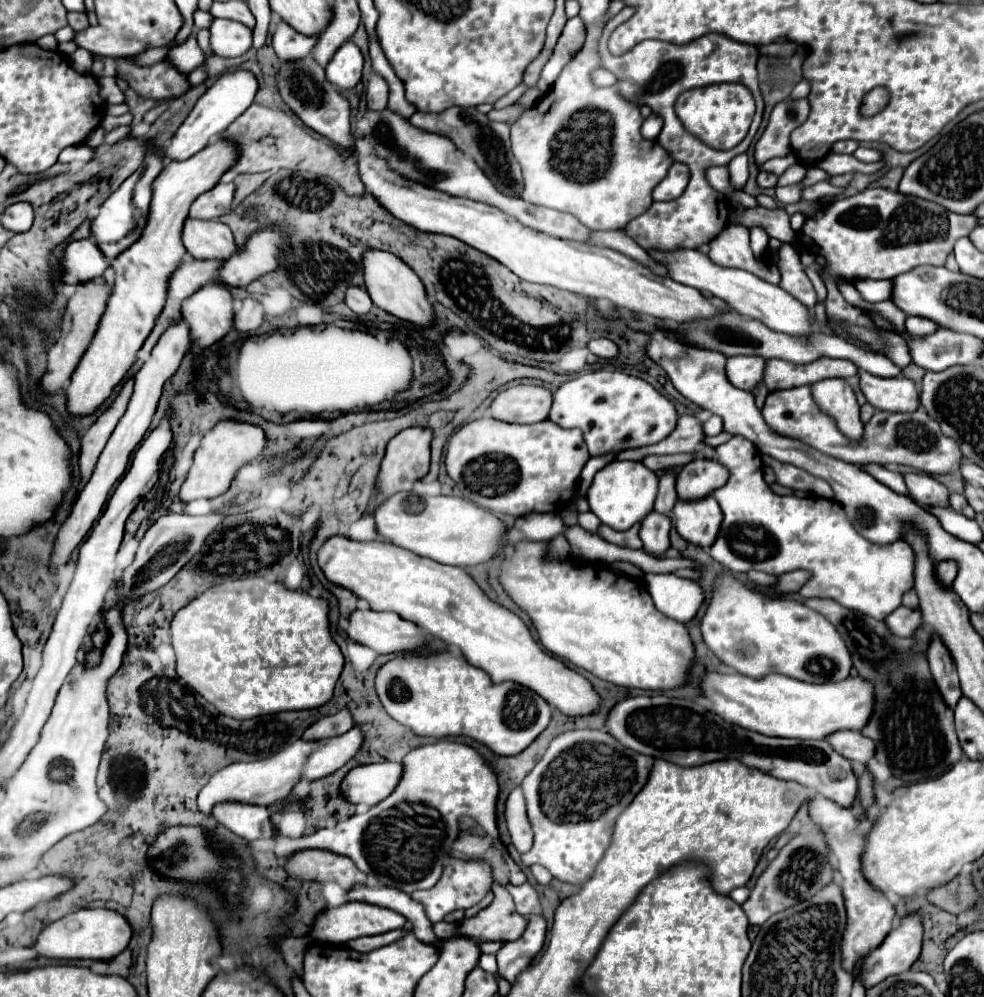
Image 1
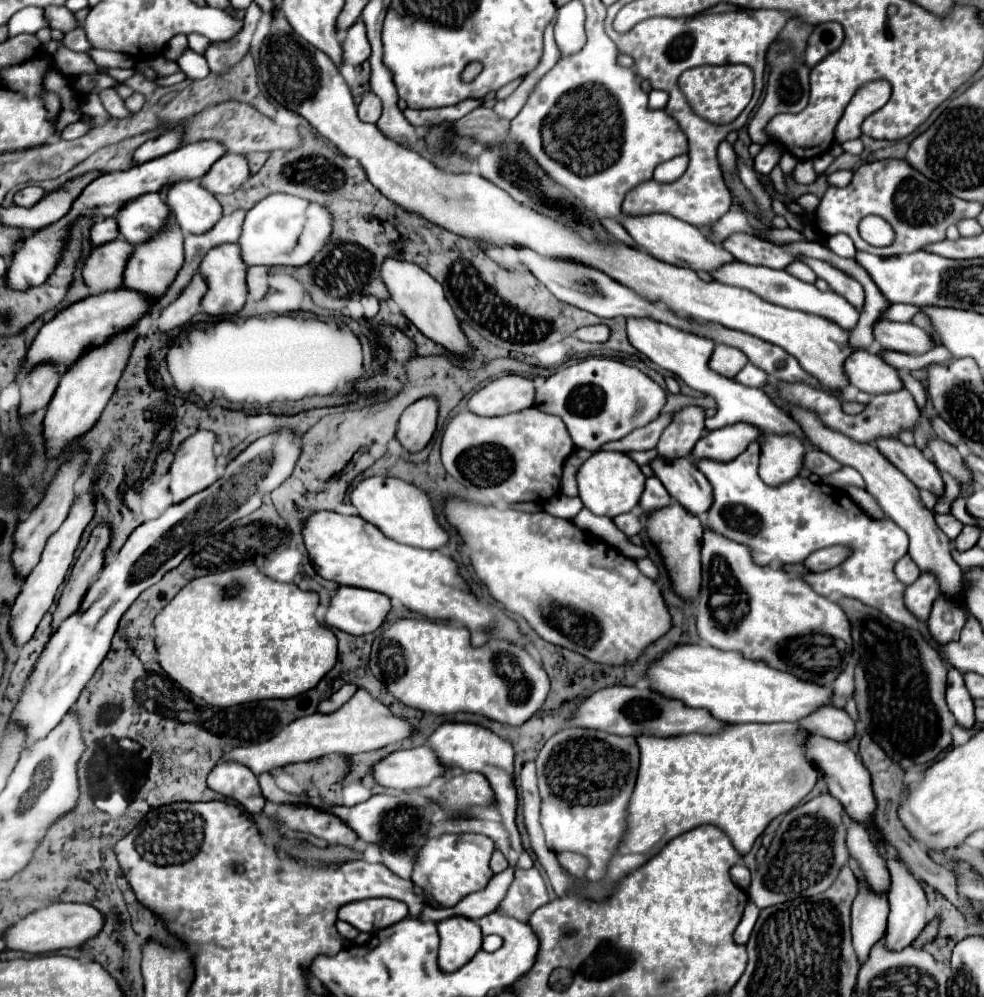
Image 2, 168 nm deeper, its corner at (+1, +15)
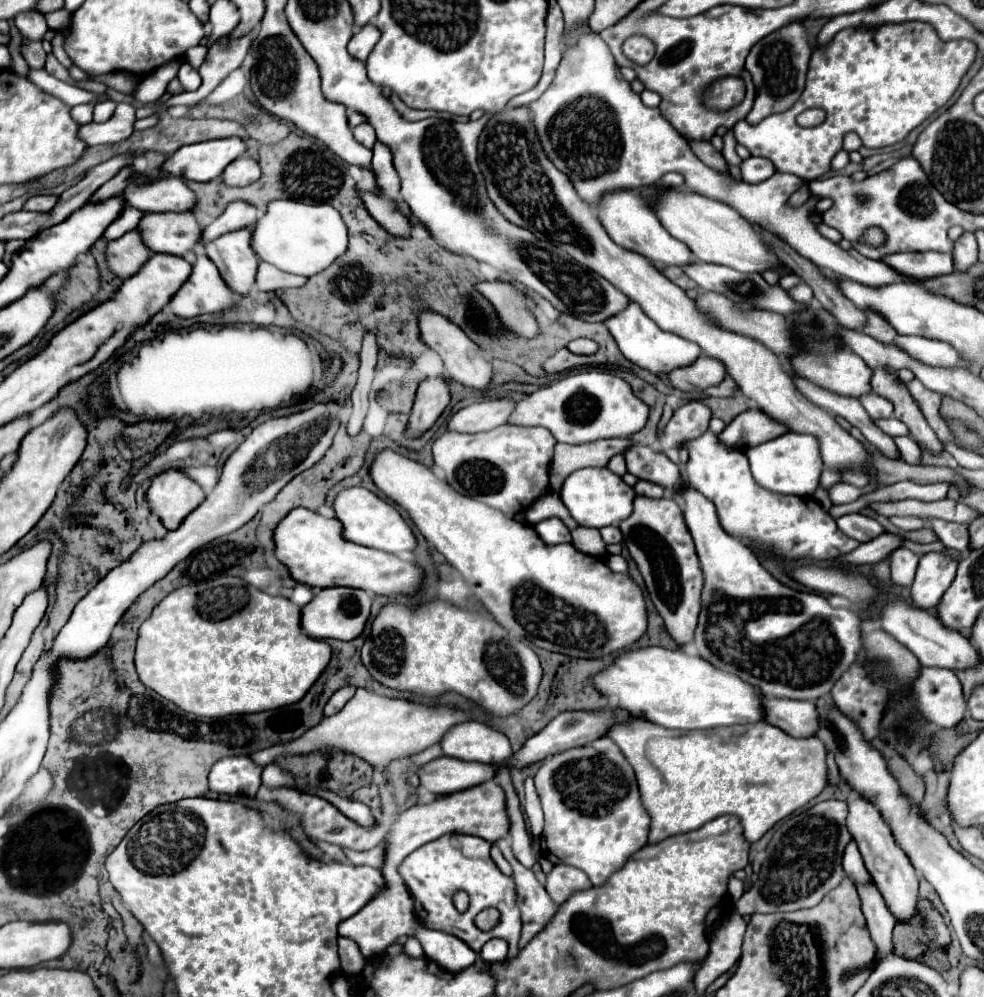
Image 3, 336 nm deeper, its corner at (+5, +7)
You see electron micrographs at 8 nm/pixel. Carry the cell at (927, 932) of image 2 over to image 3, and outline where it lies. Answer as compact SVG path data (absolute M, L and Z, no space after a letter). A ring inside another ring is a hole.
M920 898L918 906L916 906L916 914L906 922L896 924L892 944L894 944L896 956L904 956L908 960L918 960L918 962L922 962L938 972L944 972L950 968L948 954L946 954L946 950L950 946L950 930L946 926L942 914L934 908L934 904L930 904L930 900Z

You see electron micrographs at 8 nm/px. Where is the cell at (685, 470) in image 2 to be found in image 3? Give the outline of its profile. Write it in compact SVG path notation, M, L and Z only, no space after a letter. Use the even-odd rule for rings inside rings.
M632 444L624 452L626 468L640 480L650 480L664 486L670 494L676 494L682 488L682 476L674 462L668 460L666 454L650 450L650 446Z

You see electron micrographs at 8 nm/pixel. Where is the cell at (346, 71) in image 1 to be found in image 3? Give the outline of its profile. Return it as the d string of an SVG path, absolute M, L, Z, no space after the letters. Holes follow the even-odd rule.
M366 24L366 26L360 28L360 30L356 32L356 36L350 40L350 44L348 44L350 54L352 54L354 58L358 58L358 60L364 62L364 60L368 58L368 54L374 50L374 46L376 46L378 40L380 40L378 28L376 28L374 24Z

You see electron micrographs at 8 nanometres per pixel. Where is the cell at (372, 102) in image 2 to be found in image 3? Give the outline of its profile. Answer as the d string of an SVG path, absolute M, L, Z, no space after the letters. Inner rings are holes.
M360 124L360 126L356 126L354 130L352 130L352 134L354 134L354 138L362 144L362 146L366 146L366 148L374 148L374 144L376 144L376 132L374 132L374 128L370 128L370 124Z

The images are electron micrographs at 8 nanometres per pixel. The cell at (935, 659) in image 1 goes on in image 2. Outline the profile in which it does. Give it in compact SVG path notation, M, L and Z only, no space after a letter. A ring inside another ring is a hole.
M938 596L934 600L930 618L926 622L932 640L936 640L940 646L946 646L948 642L958 640L958 634L966 622L966 616L968 616L968 610L962 604L956 604L944 596Z

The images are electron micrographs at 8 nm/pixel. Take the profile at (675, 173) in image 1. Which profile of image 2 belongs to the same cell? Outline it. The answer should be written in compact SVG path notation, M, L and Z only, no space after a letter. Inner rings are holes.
M682 154L682 156L676 156L664 164L660 164L656 170L654 170L654 180L660 182L660 184L670 184L670 182L676 182L688 168L688 156Z

